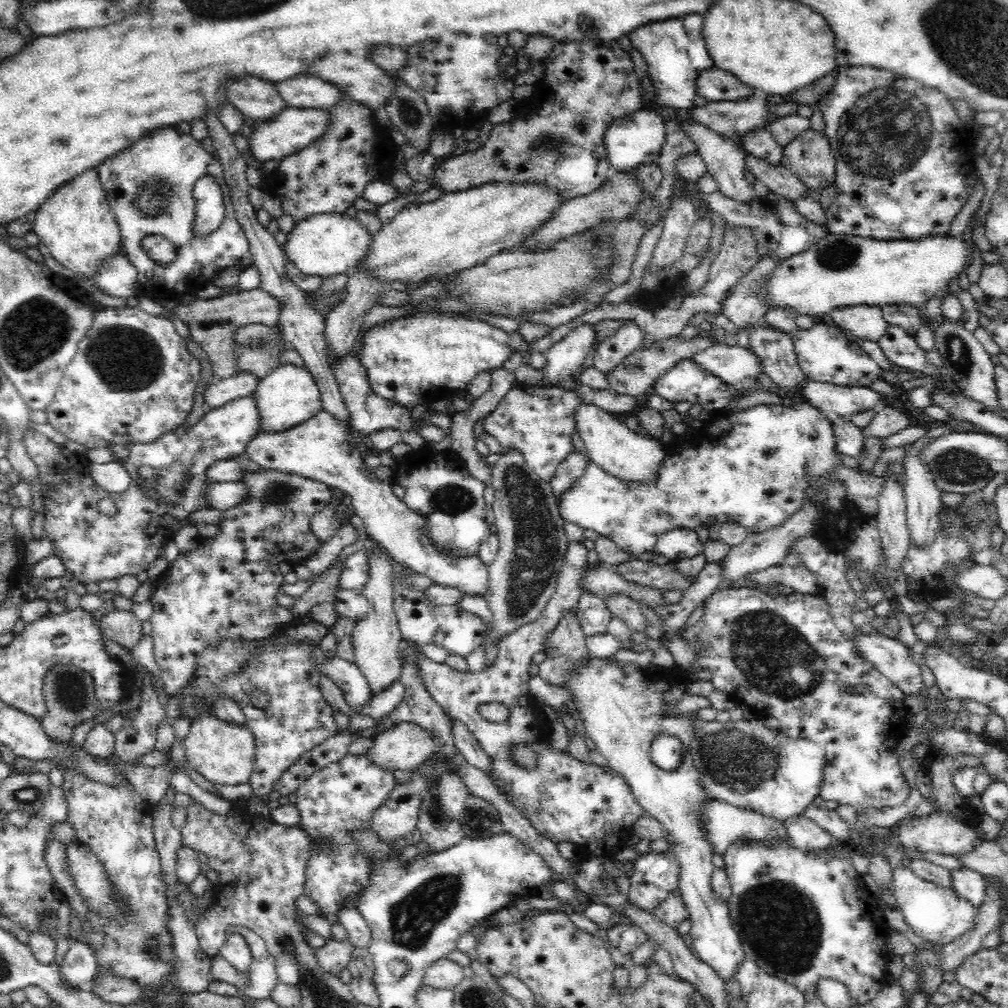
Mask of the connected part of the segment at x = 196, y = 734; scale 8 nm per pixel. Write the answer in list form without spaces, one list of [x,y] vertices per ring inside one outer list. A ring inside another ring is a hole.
[[[206,714],[191,721],[189,733],[183,740],[189,768],[201,774],[216,786],[238,786],[249,782],[255,761],[255,738],[248,726],[234,726],[220,722],[215,716]]]

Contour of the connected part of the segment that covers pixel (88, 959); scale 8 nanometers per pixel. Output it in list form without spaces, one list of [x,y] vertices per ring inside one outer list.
[[[78,940],[69,943],[62,967],[60,968],[61,978],[68,980],[70,984],[77,987],[86,980],[93,981],[96,969],[98,968],[92,949]]]

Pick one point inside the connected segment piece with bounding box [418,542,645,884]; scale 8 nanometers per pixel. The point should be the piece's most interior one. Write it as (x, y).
(563, 799)

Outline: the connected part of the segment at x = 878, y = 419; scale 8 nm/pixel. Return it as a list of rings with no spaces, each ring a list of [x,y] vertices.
[[[894,407],[876,408],[875,415],[870,424],[862,429],[862,434],[868,433],[874,437],[888,438],[894,436],[902,430],[906,430],[910,425],[910,418]]]

